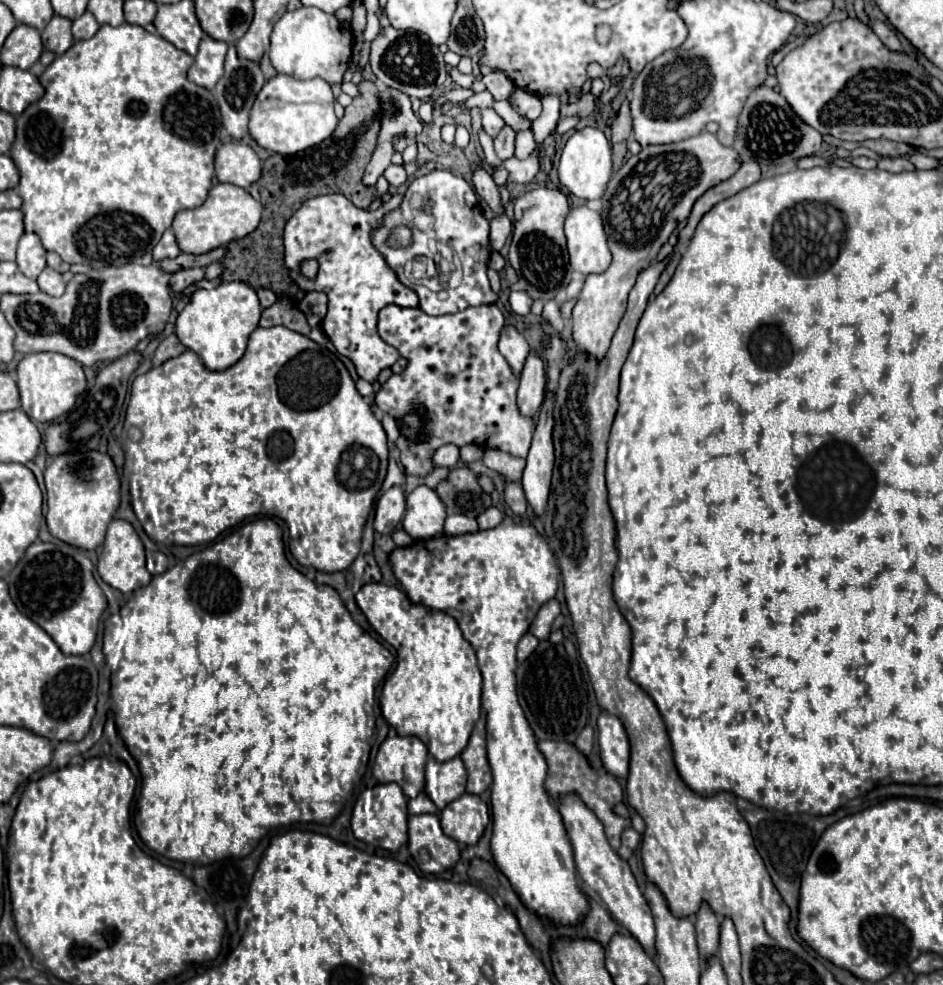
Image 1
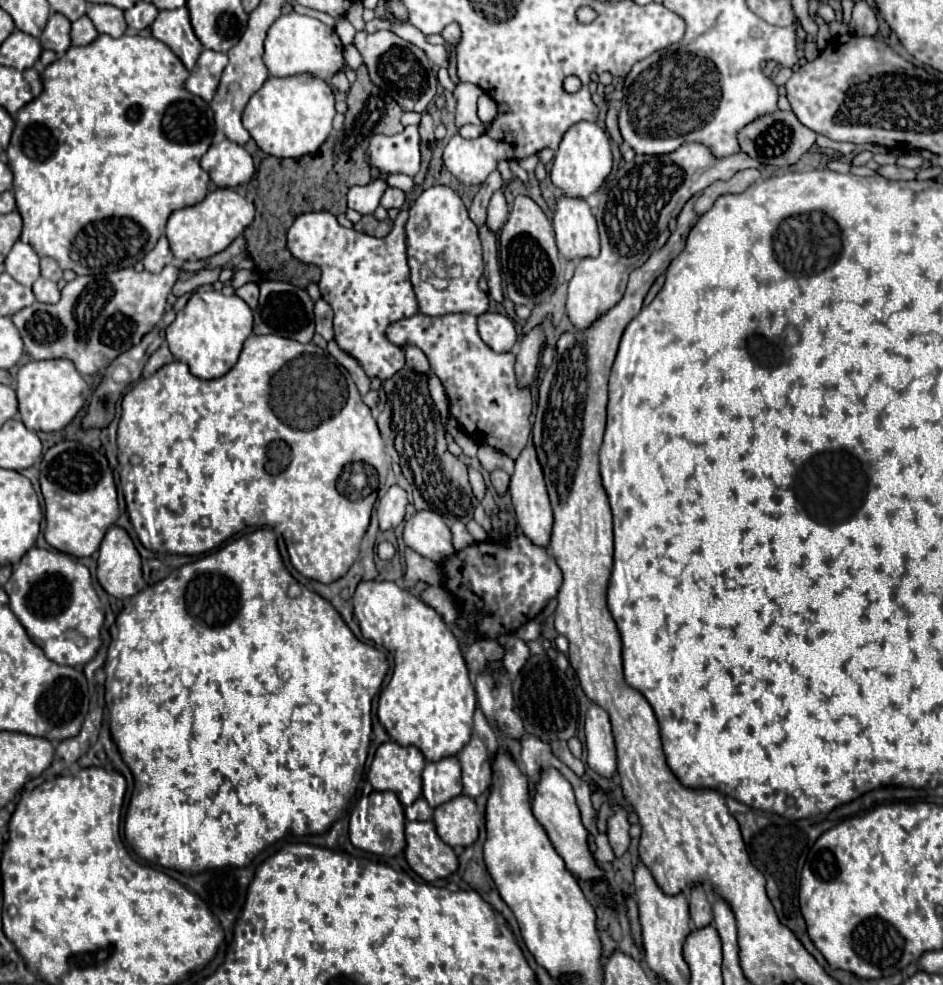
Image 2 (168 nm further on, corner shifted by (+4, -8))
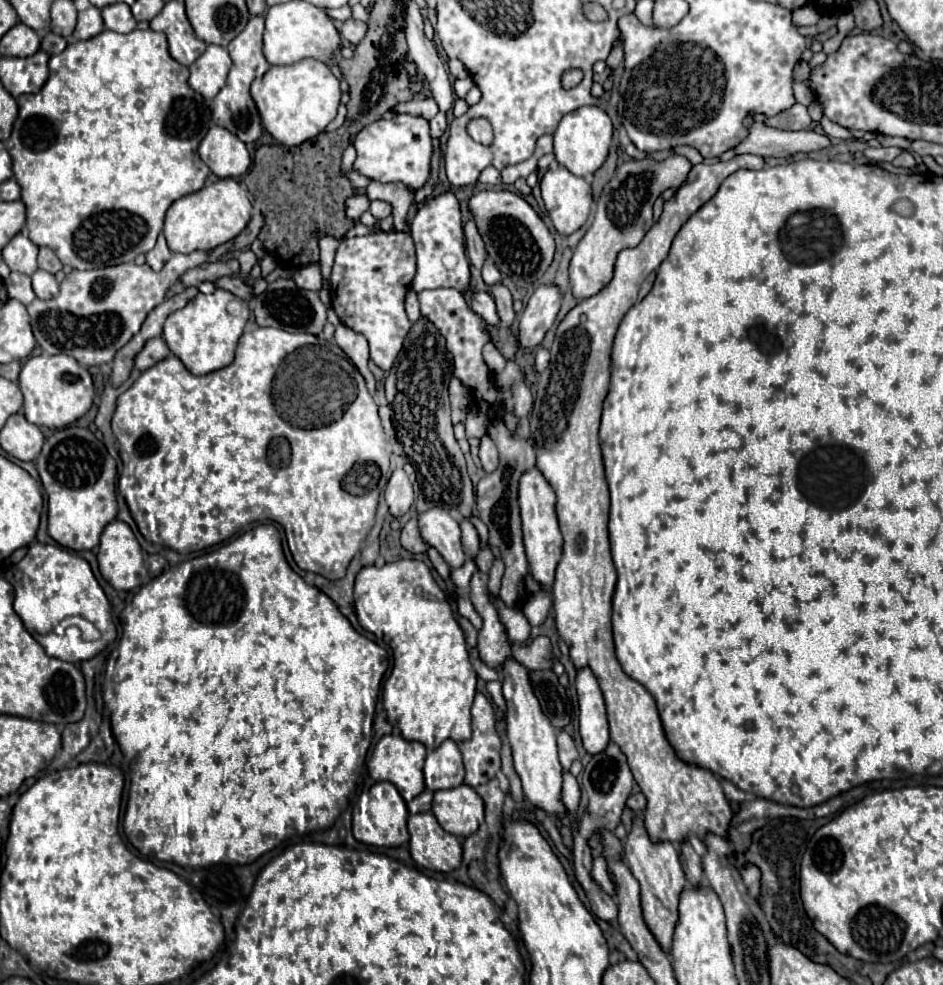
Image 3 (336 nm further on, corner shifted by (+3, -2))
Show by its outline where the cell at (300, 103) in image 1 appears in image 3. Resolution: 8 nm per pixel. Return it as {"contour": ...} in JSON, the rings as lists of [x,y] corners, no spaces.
{"contour":[[[303,59],[285,67],[271,67],[251,85],[251,97],[261,115],[261,125],[273,139],[285,147],[301,145],[317,137],[335,119],[339,107],[339,81],[331,69],[317,59]]]}

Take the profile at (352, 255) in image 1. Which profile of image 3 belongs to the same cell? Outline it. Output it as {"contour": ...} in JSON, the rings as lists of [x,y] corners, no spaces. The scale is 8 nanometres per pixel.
{"contour":[[[379,231],[363,237],[343,237],[331,273],[331,305],[343,325],[365,335],[371,361],[389,371],[409,333],[405,295],[415,277],[415,245],[409,231]]]}

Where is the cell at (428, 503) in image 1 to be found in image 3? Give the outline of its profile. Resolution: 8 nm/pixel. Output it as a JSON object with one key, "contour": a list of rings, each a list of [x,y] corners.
{"contour":[[[429,509],[419,517],[419,533],[425,545],[435,547],[449,567],[461,567],[465,553],[461,547],[459,523],[445,509]]]}

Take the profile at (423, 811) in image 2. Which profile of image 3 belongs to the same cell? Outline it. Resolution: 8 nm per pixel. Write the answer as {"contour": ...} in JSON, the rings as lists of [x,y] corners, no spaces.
{"contour":[[[423,791],[421,795],[417,795],[413,801],[407,803],[407,809],[410,814],[421,813],[421,811],[431,811],[431,799],[433,793],[431,791]]]}

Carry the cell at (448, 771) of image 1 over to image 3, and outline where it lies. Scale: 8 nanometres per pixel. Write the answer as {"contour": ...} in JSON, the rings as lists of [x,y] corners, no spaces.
{"contour":[[[443,741],[435,751],[427,755],[425,761],[425,785],[431,791],[453,789],[463,783],[465,769],[461,753],[455,741]]]}

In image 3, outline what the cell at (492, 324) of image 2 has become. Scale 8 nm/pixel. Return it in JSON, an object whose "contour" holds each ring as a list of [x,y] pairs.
{"contour":[[[477,291],[473,293],[473,299],[471,299],[471,309],[491,327],[497,327],[497,307],[495,307],[495,301],[489,293],[483,293],[483,291]]]}

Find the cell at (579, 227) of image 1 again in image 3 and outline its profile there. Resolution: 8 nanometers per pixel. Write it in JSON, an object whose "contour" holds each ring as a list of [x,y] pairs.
{"contour":[[[553,167],[541,179],[541,195],[559,235],[571,235],[585,225],[593,205],[587,179],[569,173],[565,167]]]}

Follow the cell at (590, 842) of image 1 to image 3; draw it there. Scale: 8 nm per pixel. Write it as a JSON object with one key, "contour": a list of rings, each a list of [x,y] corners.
{"contour":[[[507,659],[501,667],[503,673],[503,695],[507,699],[507,737],[513,749],[515,771],[521,777],[523,793],[527,799],[541,811],[565,817],[565,805],[561,803],[561,789],[563,789],[563,767],[557,757],[557,743],[555,743],[555,729],[551,727],[549,719],[543,715],[537,697],[533,695],[533,687],[529,683],[527,669],[521,667],[517,661]]]}

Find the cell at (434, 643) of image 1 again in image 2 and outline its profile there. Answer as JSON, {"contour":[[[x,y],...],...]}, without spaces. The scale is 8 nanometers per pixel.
{"contour":[[[360,581],[353,599],[354,616],[359,622],[364,639],[384,645],[394,655],[394,673],[379,696],[378,719],[386,727],[388,735],[398,745],[416,745],[428,761],[440,761],[444,757],[456,755],[468,741],[472,733],[472,715],[476,709],[476,691],[468,677],[468,667],[458,647],[458,641],[450,627],[444,623],[442,615],[426,605],[420,597],[396,587],[394,581]]]}

